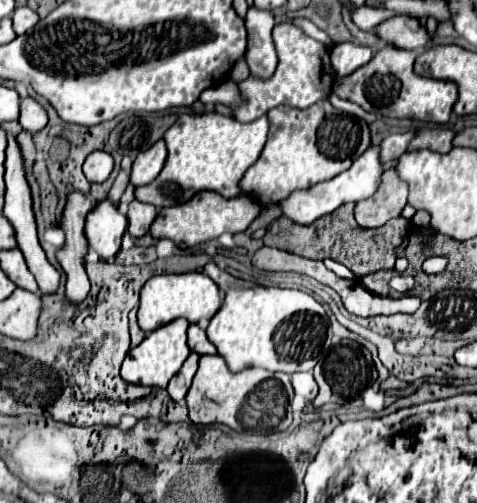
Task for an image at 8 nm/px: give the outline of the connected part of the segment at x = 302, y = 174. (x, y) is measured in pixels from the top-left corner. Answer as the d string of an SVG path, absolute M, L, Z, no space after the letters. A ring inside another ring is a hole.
M318 101L304 111L280 105L270 109L268 119L270 133L264 151L240 183L244 193L260 203L280 203L292 191L310 189L310 185L340 175L370 147L368 123L334 109L330 101Z

